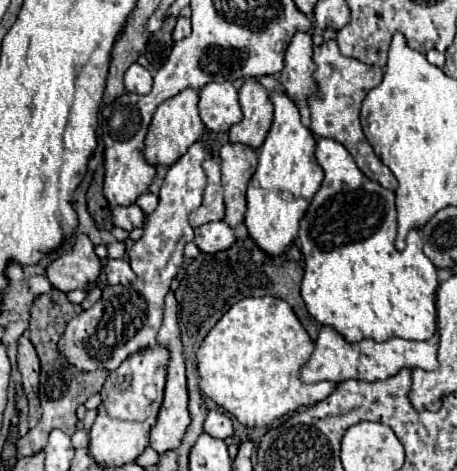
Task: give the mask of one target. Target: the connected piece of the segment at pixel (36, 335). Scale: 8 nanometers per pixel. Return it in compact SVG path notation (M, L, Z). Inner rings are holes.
M51 289L45 295L39 295L35 303L31 305L31 321L29 321L29 339L37 349L39 361L41 361L41 409L43 417L41 421L27 431L25 437L19 437L17 441L17 453L19 455L35 455L35 451L41 451L47 445L47 437L51 429L61 429L67 435L75 433L75 423L77 415L75 409L87 401L93 393L97 393L103 387L103 381L107 379L109 371L107 369L97 369L97 371L79 371L73 365L67 363L67 359L59 351L59 339L63 337L63 331L67 323L81 311L79 305L73 305L67 301L67 295L59 289Z

